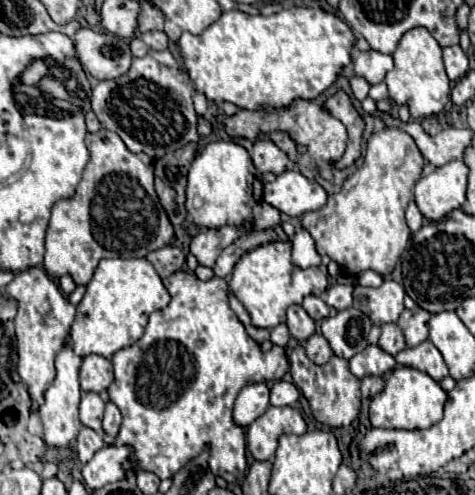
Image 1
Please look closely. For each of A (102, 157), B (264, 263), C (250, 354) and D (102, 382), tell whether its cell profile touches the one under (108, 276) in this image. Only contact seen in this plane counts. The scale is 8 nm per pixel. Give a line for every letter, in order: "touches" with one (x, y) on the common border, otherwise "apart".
A: touches (111, 257)
B: apart
C: touches (147, 319)
D: touches (97, 354)

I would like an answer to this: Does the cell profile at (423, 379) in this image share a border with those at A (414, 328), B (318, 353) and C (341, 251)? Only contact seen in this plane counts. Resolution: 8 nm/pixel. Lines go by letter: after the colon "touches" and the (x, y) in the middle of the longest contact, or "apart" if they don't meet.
A: apart
B: apart
C: apart

